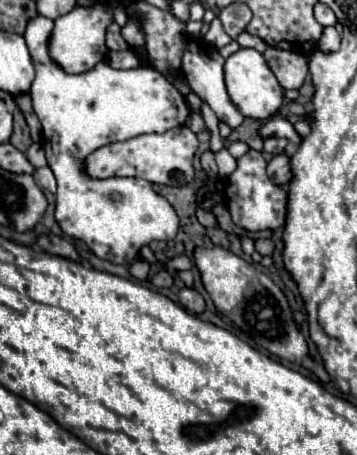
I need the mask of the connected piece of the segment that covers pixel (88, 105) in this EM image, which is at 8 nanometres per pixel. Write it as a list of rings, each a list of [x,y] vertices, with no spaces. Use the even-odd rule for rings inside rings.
[[[36,16],[26,26],[24,40],[36,68],[30,96],[34,112],[42,122],[42,144],[48,166],[58,182],[54,216],[68,236],[84,240],[98,258],[114,264],[130,264],[142,246],[152,240],[172,240],[176,236],[178,216],[174,208],[146,180],[106,178],[104,186],[78,186],[78,172],[82,172],[82,164],[90,152],[146,132],[168,132],[186,122],[190,108],[186,98],[150,64],[116,70],[108,62],[98,62],[90,72],[64,72],[48,54],[52,28],[54,20]]]

